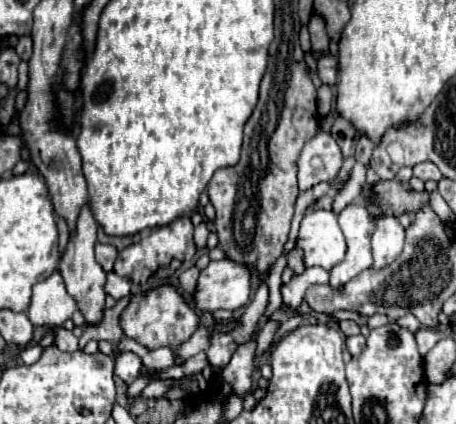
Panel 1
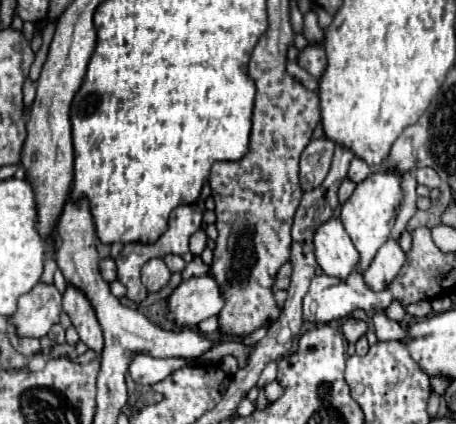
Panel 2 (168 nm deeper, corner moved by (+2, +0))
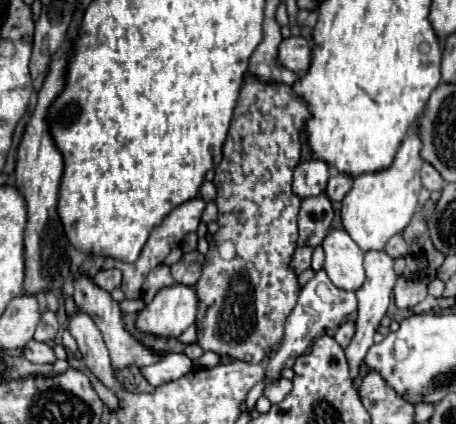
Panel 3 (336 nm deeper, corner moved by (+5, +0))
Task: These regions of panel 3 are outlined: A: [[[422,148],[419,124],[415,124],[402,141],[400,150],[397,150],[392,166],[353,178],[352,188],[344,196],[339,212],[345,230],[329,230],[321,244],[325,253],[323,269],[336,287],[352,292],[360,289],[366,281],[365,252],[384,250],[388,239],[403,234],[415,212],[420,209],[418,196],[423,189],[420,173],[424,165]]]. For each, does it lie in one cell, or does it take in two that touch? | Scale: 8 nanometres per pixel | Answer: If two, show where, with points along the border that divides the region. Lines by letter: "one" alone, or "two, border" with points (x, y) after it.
A: two, border (344, 230), (353, 241), (364, 252)

